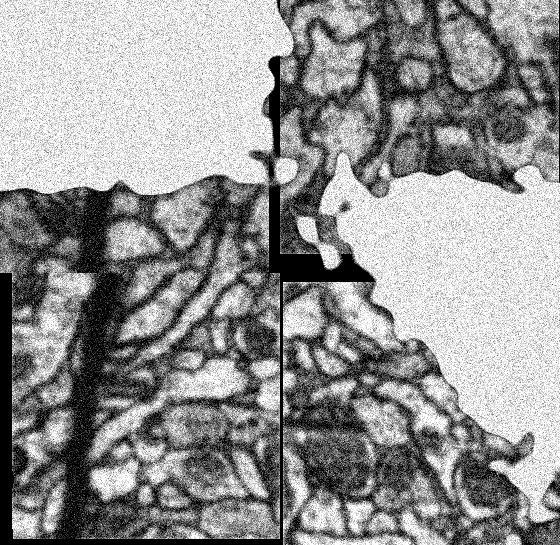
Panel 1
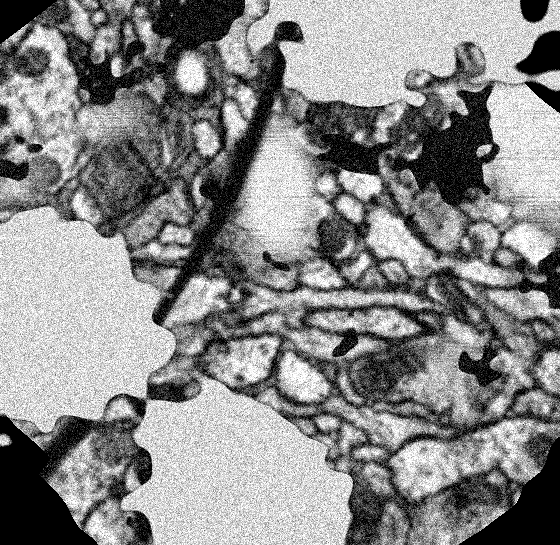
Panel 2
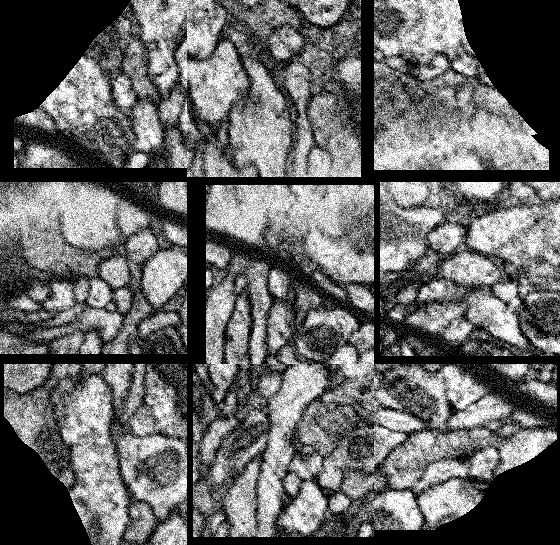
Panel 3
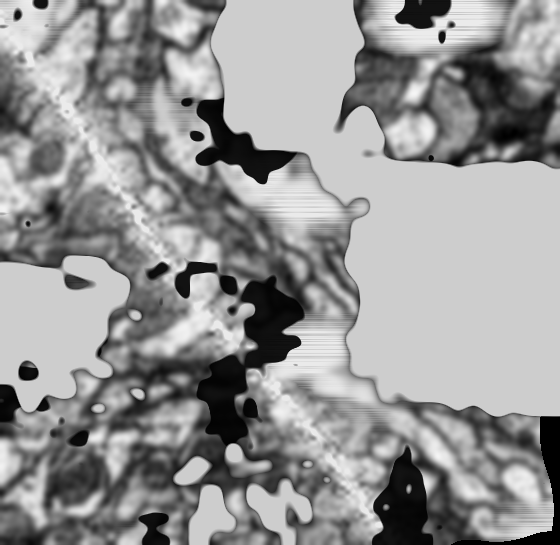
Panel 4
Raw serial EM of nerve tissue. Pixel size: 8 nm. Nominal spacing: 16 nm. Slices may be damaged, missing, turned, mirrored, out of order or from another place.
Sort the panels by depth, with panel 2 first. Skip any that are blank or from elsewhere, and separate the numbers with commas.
2, 1, 3, 4

